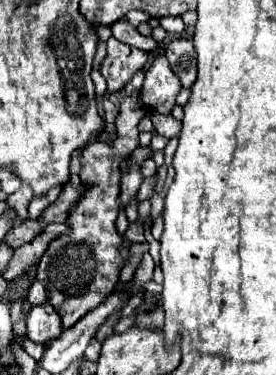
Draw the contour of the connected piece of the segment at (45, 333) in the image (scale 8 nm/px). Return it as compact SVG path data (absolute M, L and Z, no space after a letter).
M49 302L33 304L25 322L27 322L27 336L39 344L57 338L63 332L61 318L53 310L53 306L49 306Z

